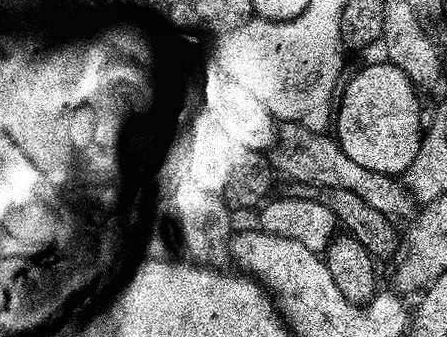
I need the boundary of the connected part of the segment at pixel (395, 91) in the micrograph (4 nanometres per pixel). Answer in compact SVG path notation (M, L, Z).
M382 62L382 64L367 65L362 72L354 76L349 85L347 84L340 93L339 107L335 112L336 141L352 161L367 167L368 170L382 172L392 178L404 174L419 154L423 135L421 104L417 101L416 90L413 89L416 88L414 81L409 80L407 74L403 74L403 70L399 70L395 65Z

